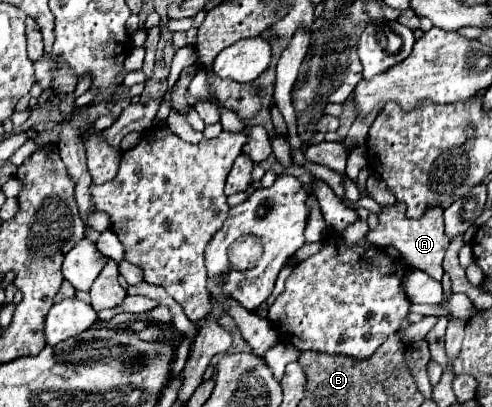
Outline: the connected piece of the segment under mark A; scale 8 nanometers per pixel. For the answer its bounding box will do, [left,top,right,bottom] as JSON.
[367,206,449,280]

